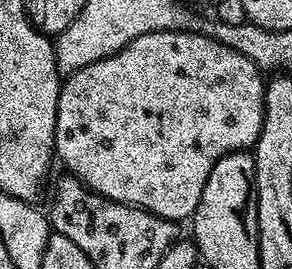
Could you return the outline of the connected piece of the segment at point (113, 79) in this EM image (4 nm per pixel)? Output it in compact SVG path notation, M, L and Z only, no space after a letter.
M153 31L149 35L141 35L137 39L133 39L121 51L117 51L113 55L109 55L105 59L101 59L97 63L89 63L89 67L81 67L76 73L70 74L59 86L59 102L57 103L57 123L55 124L55 152L54 156L63 160L63 165L70 176L83 182L92 193L99 193L103 197L113 199L117 203L125 203L126 205L136 205L139 209L149 211L158 217L164 217L176 223L182 223L183 220L190 218L195 212L197 203L201 199L201 191L205 191L205 183L209 179L209 171L213 171L213 167L225 155L230 153L242 153L250 150L254 146L255 140L261 135L263 130L263 91L265 88L264 74L251 62L245 55L241 55L233 47L225 47L225 43L214 41L212 37L207 37L204 33L188 33L187 31Z

